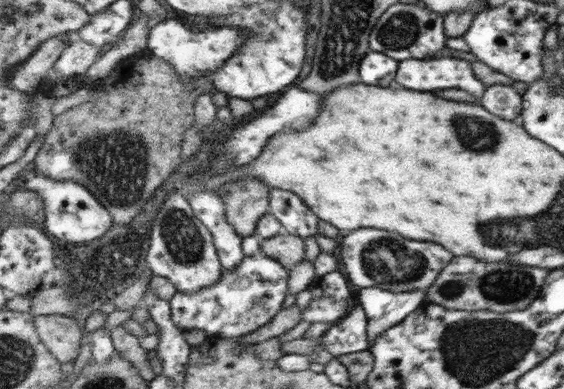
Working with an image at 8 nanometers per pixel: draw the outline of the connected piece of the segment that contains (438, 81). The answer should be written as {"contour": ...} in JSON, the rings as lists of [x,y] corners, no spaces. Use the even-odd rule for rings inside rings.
{"contour":[[[451,56],[401,62],[397,82],[401,82],[405,88],[413,88],[421,92],[457,88],[457,90],[465,90],[477,100],[486,89],[486,86],[473,76],[467,61]]]}

